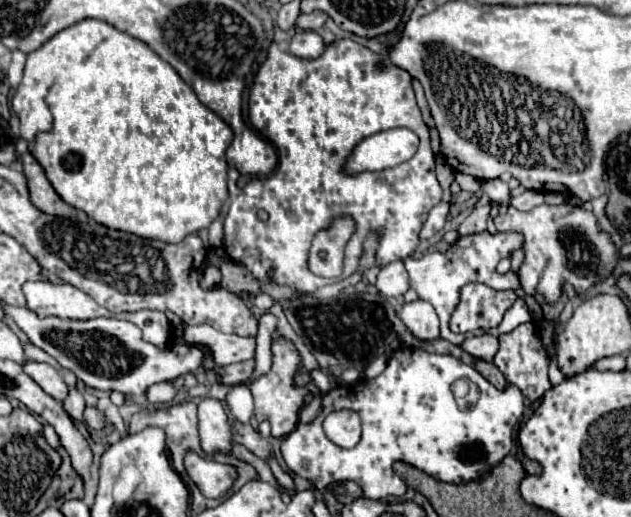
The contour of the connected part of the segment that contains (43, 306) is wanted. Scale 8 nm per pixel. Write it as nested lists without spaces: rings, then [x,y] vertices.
[[[44,279],[26,281],[22,285],[22,291],[26,297],[26,307],[40,319],[50,315],[78,321],[88,321],[94,317],[114,317],[108,309],[102,309],[94,299],[90,299],[90,295],[66,283]]]

